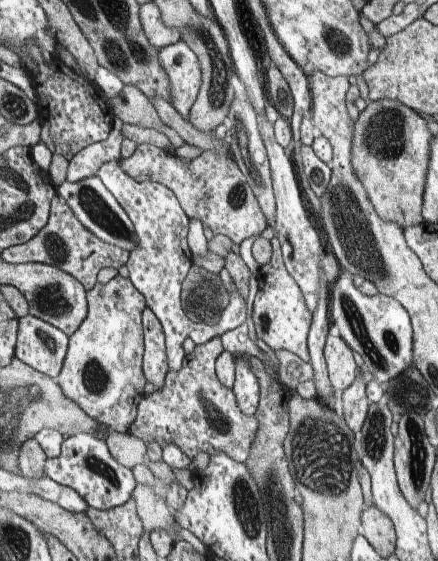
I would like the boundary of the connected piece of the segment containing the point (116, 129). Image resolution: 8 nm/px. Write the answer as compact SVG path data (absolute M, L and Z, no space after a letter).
M114 118L111 134L104 141L85 147L70 160L67 181L76 183L81 179L96 176L104 163L111 162L120 156L120 145L123 139L123 121L120 118Z

